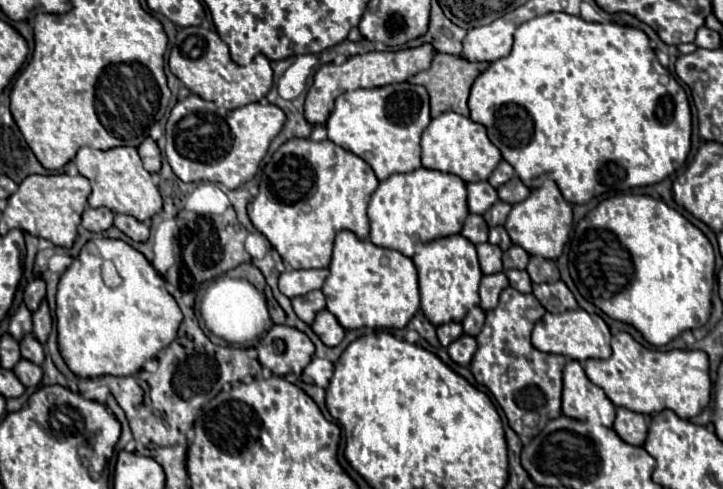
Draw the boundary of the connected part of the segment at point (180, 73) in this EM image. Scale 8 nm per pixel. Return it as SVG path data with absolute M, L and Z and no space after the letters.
M192 25L178 29L176 43L168 59L170 71L196 95L224 109L238 109L260 101L272 87L272 67L266 55L256 55L250 65L238 65L230 57L228 45L212 29Z

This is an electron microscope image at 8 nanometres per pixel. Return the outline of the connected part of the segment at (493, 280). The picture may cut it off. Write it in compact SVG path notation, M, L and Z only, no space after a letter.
M504 271L492 273L492 275L484 275L482 283L480 283L480 305L482 305L482 309L486 309L486 311L494 309L494 305L498 305L500 291L506 285L508 285L508 277L506 277Z

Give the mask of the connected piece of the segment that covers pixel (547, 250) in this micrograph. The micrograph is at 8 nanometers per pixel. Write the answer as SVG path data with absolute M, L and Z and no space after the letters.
M546 179L538 189L534 189L530 193L528 199L524 199L512 207L510 217L506 219L504 227L506 227L512 243L524 247L530 255L558 259L568 241L570 229L572 229L572 207L562 197L558 185L552 179Z

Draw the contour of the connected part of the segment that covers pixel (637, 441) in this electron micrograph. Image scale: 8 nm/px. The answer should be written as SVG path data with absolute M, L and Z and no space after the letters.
M618 407L614 431L630 445L644 445L648 433L648 419L642 413L630 411L626 407Z

